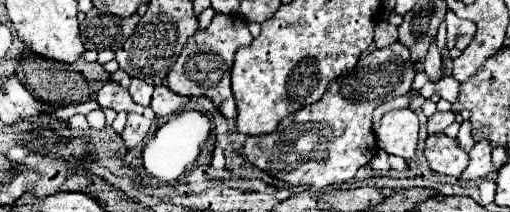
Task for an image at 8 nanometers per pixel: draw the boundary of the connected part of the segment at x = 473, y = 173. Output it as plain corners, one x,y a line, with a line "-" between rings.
479,140
475,142
473,150
469,152
469,166
461,174
465,180
475,180
475,178
485,178
491,172
491,142
489,140

